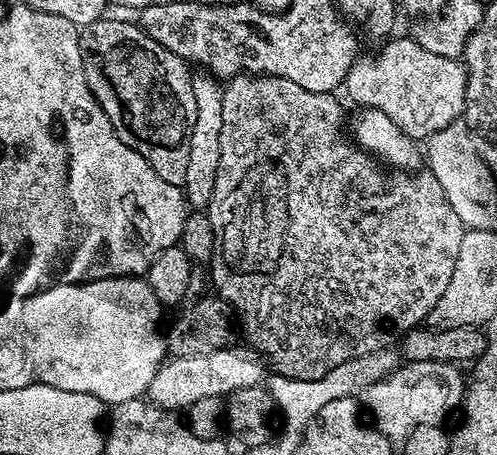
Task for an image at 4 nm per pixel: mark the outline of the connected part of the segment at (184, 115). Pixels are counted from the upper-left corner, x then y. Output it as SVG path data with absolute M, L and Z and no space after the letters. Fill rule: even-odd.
M103 17L92 21L87 27L81 28L78 36L88 89L92 93L92 97L96 97L100 109L104 109L108 121L112 121L112 129L116 133L116 137L120 137L120 141L124 141L124 145L128 145L128 149L136 149L136 153L140 153L140 157L144 157L144 161L148 161L148 165L152 165L152 169L156 169L156 173L160 173L160 177L164 177L164 181L168 181L168 185L182 188L184 176L188 170L188 145L192 145L192 124L196 121L196 97L192 97L191 68L180 57L176 57L176 53L164 49L164 45L160 45L160 41L152 41L152 37L148 37L148 33L143 31L137 22L125 23L122 19L110 18Z

